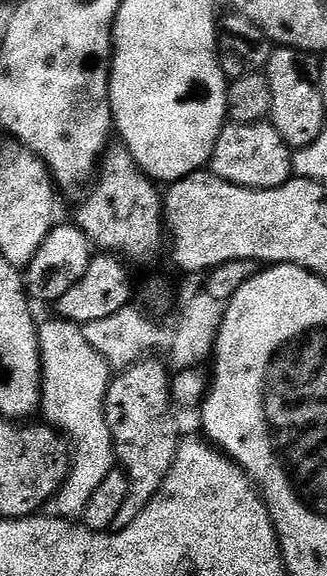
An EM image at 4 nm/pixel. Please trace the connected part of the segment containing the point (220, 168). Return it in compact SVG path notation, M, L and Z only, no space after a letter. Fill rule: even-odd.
M266 122L256 124L227 124L216 140L216 148L208 163L209 173L234 186L249 190L271 190L289 182L294 174L294 159L280 132Z

